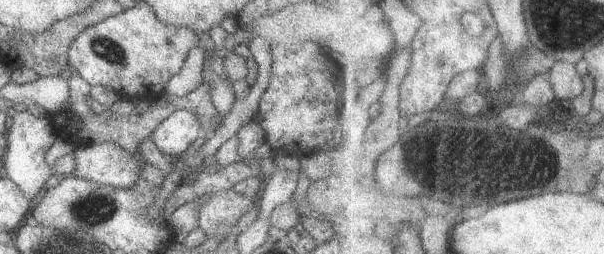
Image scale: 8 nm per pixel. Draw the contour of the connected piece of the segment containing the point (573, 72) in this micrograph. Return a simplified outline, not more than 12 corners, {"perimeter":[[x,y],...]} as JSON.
{"perimeter":[[573,62],[552,68],[557,99],[575,99],[586,88]]}

